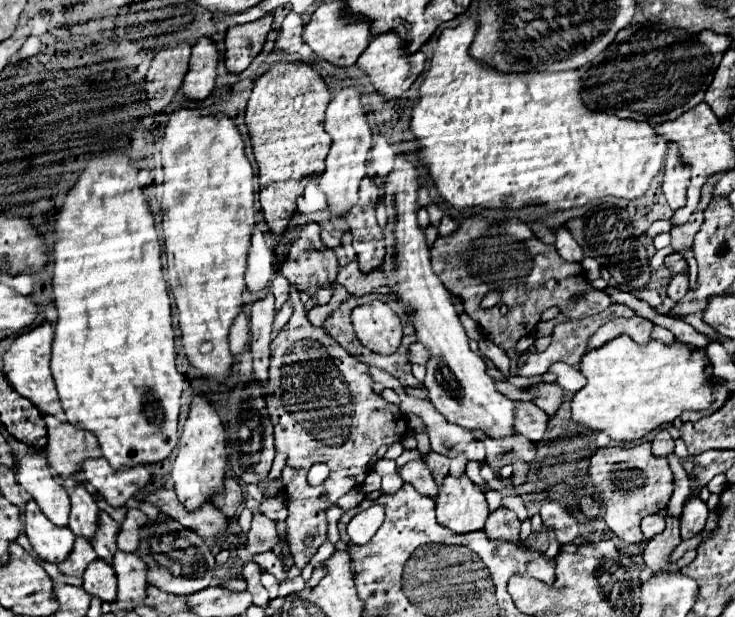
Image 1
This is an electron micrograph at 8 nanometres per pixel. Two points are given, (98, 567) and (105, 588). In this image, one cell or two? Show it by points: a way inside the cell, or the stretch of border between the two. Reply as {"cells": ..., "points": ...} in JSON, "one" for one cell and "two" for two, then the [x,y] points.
{"cells":"one","points":[[102,577]]}

